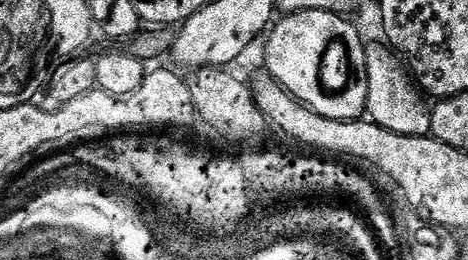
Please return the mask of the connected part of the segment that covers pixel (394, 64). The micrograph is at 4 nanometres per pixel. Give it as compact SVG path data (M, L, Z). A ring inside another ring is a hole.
M382 41L367 42L366 68L368 69L366 110L369 118L392 133L430 135L430 107L425 103L427 100L423 92L416 86L409 70L394 48Z

